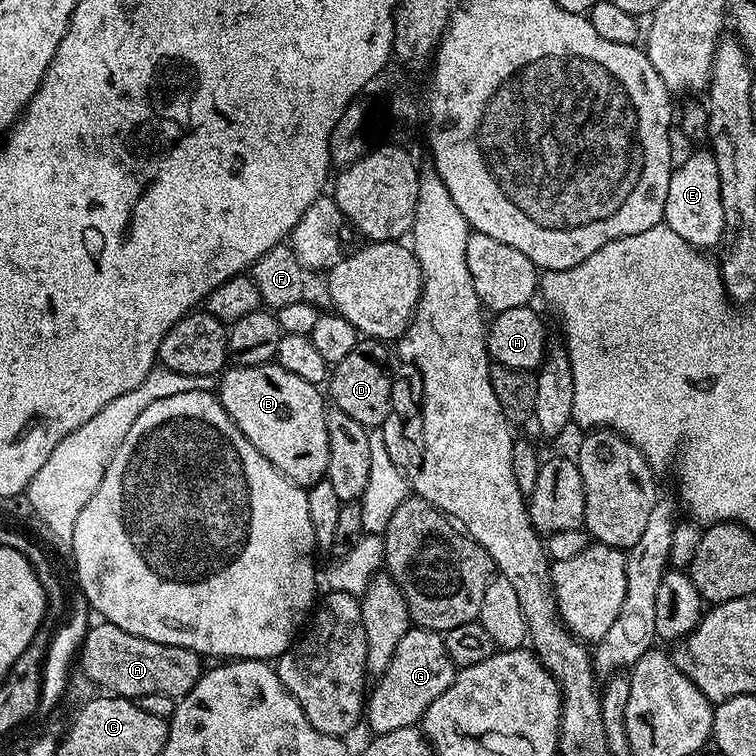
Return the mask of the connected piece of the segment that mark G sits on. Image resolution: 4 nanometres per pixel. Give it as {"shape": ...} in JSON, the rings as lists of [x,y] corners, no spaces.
{"shape":[[[409,627],[408,632],[402,634],[402,642],[398,642],[398,650],[394,650],[394,658],[390,658],[390,666],[386,666],[386,674],[378,677],[376,689],[374,684],[367,697],[366,724],[368,720],[373,728],[371,731],[376,734],[419,725],[434,698],[442,695],[454,682],[457,671],[441,633]]]}

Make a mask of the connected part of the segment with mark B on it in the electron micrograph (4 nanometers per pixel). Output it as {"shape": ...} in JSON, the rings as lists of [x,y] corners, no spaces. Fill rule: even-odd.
{"shape":[[[281,364],[225,367],[218,380],[218,395],[226,414],[258,450],[286,478],[305,490],[328,475],[330,442],[326,434],[326,400],[317,385],[290,374]]]}

